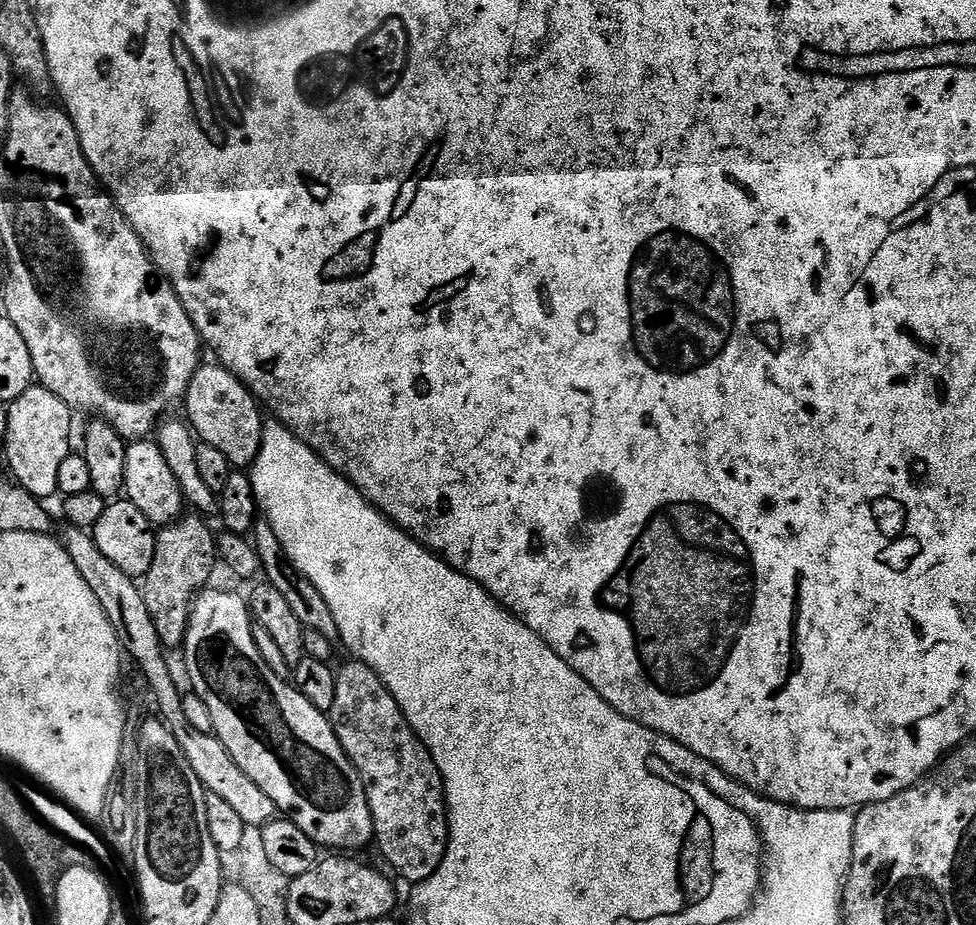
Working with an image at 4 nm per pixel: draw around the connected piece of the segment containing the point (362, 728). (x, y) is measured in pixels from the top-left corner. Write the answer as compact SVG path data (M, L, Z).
M349 659L349 664L344 664L338 668L336 672L336 693L334 694L334 702L330 709L330 719L332 729L336 731L338 742L342 746L342 750L354 762L354 766L359 770L361 778L365 782L364 789L368 795L370 802L370 810L372 811L372 820L376 824L375 843L380 843L380 852L388 859L388 864L400 876L405 876L409 880L409 885L415 886L428 880L438 870L438 866L442 866L444 855L448 849L448 803L444 797L444 779L438 770L438 766L434 762L434 758L430 754L430 750L426 750L426 746L418 738L418 734L410 726L410 722L406 718L406 714L402 714L402 710L398 706L398 702L394 698L394 694L390 694L388 687L382 682L382 678L378 678L378 674L374 674L374 670L370 670L370 666L363 664L361 660Z

